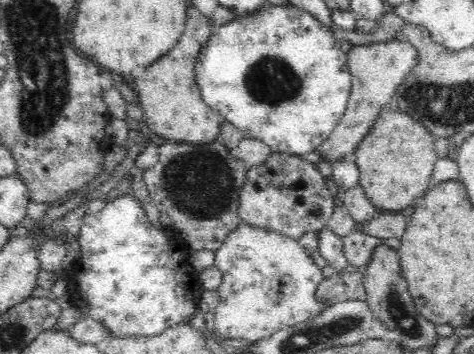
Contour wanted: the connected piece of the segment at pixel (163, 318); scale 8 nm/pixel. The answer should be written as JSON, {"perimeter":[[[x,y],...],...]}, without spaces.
{"perimeter":[[[133,194],[118,196],[110,202],[106,202],[105,206],[100,211],[86,215],[83,219],[83,224],[80,226],[78,241],[81,250],[80,258],[82,271],[75,275],[75,281],[71,281],[71,285],[69,285],[69,292],[67,294],[69,295],[72,309],[82,313],[82,317],[91,317],[100,321],[107,328],[108,333],[110,333],[112,337],[153,337],[175,325],[187,324],[187,319],[189,319],[193,313],[200,311],[198,305],[203,290],[197,283],[199,271],[195,271],[187,259],[187,253],[191,249],[175,230],[169,229],[167,232],[163,232],[163,230],[156,229],[151,225],[144,213],[144,209],[140,207],[139,200],[137,200]]]}

